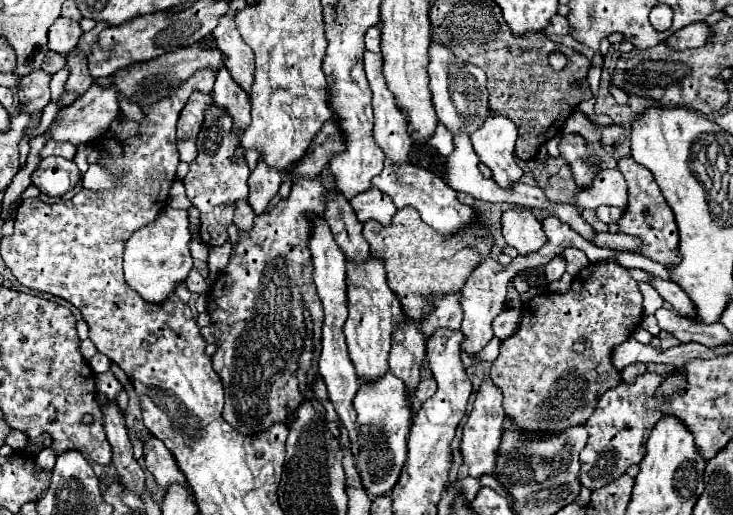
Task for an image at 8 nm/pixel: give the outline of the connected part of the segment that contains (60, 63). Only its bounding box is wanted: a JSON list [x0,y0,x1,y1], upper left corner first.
[42,51,66,75]

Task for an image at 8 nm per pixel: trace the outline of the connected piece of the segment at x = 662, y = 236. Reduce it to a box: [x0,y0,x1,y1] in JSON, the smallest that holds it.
[618,157,680,267]

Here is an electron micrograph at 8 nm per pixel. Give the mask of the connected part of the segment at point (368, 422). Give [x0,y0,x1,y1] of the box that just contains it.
[354,371,414,497]

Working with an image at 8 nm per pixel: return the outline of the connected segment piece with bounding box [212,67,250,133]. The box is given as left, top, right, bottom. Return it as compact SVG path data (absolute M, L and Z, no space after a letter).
M222 67L216 73L212 97L220 107L226 107L226 111L234 119L234 125L238 127L238 133L242 133L250 123L250 101L248 93L242 87L238 87L238 83L232 79L226 67Z

